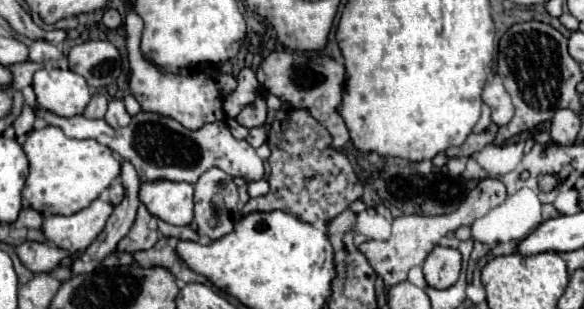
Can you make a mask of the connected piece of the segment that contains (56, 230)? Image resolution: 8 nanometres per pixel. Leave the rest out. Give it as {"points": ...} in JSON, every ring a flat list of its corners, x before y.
{"points":[[95,200,89,208,71,216,45,216,43,234,61,250,83,252,103,230,113,206,107,200]]}

